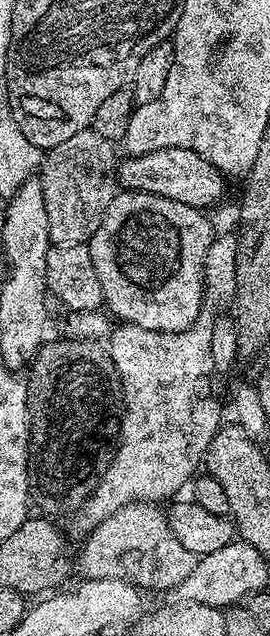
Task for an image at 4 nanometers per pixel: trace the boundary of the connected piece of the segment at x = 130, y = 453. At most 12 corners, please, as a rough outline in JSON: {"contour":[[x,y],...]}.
{"contour":[[217,319],[109,336],[125,410],[84,532],[170,500],[224,422]]}

